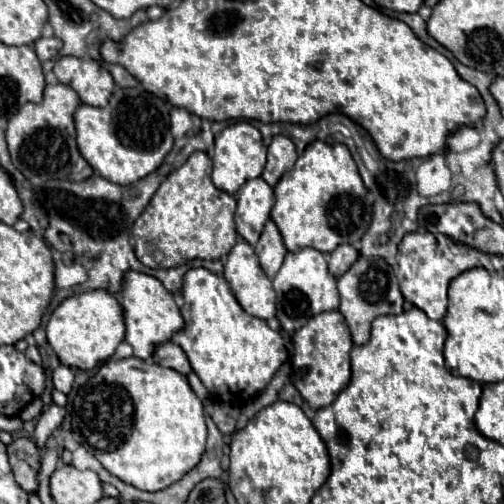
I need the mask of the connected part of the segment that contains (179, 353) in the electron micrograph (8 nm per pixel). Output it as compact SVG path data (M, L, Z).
M174 343L158 345L154 355L152 355L152 361L162 365L162 367L170 367L170 369L182 373L182 375L188 375L192 371L186 353L178 345L174 345Z

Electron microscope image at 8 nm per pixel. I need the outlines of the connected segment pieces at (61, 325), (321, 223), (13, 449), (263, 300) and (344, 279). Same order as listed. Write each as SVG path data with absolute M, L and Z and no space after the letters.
M86 291L68 297L50 315L46 335L48 343L56 351L58 359L66 367L94 369L98 363L110 359L120 341L124 341L124 311L118 299L110 291Z
M312 141L290 169L274 187L276 205L272 221L278 225L288 251L304 247L322 253L334 251L340 243L360 241L370 227L372 207L366 203L366 187L360 179L358 167L344 143Z
M16 437L8 445L8 459L12 465L12 473L18 485L28 493L38 491L40 457L42 457L42 451L36 447L34 439L30 437Z
M238 241L230 249L224 265L224 279L248 315L266 321L276 315L276 293L272 289L272 281L260 269L250 243Z
M360 255L356 259L356 263L342 277L338 277L338 291L340 291L338 311L346 319L354 345L362 345L370 339L372 319L376 319L380 315L400 315L402 313L404 299L402 299L402 293L398 287L396 273L384 259Z

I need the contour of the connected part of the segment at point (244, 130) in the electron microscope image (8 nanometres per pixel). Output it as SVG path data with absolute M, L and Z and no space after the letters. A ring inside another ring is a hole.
M246 121L226 127L222 133L216 135L216 147L214 147L212 161L214 161L212 183L218 189L234 195L248 179L256 179L262 175L262 169L266 165L266 147L262 143L260 131Z

